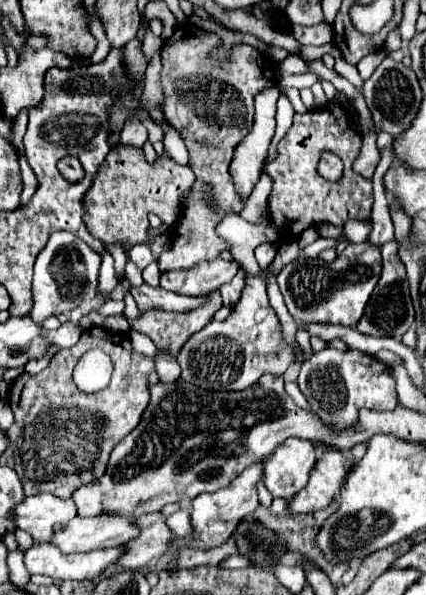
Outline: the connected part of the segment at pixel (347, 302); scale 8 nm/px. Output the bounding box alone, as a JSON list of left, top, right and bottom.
[278,241,382,327]

